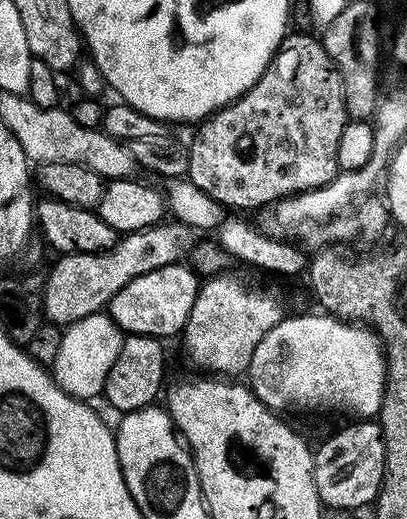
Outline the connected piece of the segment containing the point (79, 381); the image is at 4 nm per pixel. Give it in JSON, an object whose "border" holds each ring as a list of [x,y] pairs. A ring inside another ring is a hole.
{"border":[[[108,314],[88,316],[68,325],[63,331],[59,354],[55,354],[55,362],[51,365],[53,381],[77,400],[89,402],[92,396],[100,397],[105,390],[107,374],[111,374],[111,365],[119,358],[122,339],[121,328]]]}

